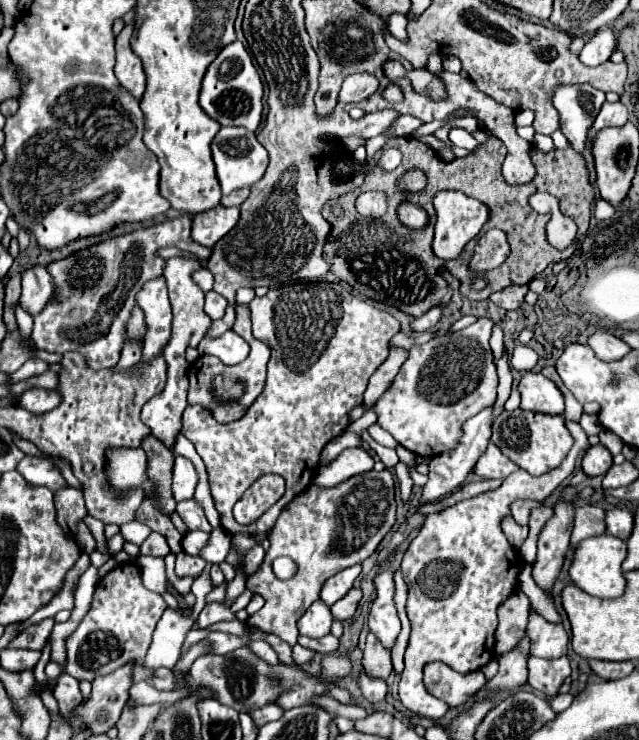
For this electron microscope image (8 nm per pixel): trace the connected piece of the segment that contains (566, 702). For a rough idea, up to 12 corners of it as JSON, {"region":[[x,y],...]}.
{"region":[[558,694],[551,700],[552,709],[558,714],[568,708],[574,697]]}

